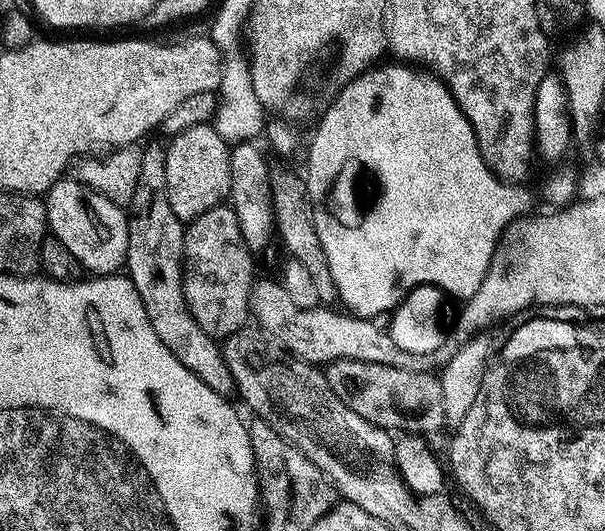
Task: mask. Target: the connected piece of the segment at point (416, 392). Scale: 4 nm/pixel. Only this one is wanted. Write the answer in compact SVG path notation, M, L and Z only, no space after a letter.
M339 359L332 361L326 366L325 374L329 386L335 395L359 417L369 421L375 426L379 426L383 431L389 429L397 430L397 433L420 433L430 435L440 428L443 429L445 424L445 415L442 401L442 389L439 379L432 373L415 373L410 370L401 370L393 366L363 362L361 360Z

